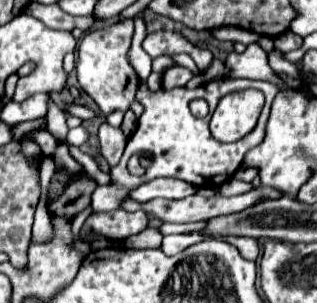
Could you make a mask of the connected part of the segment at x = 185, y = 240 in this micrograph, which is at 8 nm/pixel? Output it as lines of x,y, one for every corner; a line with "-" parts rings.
191,232
191,234
175,234
175,236
165,236
163,238
163,244
161,244
161,250
167,254
167,256
173,256
177,252
181,252
183,248
189,248
191,244
197,244
201,240
207,240
207,238
215,238
215,236
203,236
199,232

